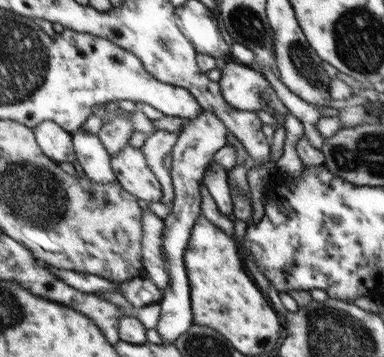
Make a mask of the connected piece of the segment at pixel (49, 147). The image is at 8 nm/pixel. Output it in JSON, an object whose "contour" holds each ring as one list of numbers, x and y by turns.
{"contour":[[52,121,40,122,33,130,40,148,48,158,56,163,69,162,73,164,76,156,73,138,69,132]]}

